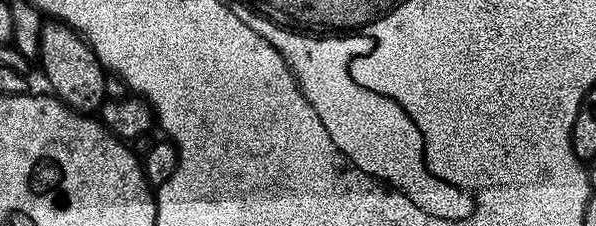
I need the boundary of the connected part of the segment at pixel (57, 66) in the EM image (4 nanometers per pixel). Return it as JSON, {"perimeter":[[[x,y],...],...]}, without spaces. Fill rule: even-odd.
{"perimeter":[[[61,22],[43,23],[40,34],[40,54],[38,55],[42,72],[50,83],[49,91],[61,104],[83,114],[94,114],[101,109],[105,96],[107,71],[90,49],[90,43],[74,28]]]}

